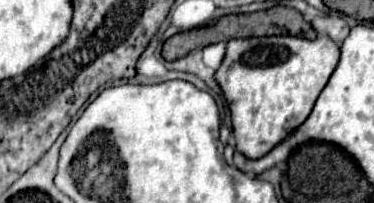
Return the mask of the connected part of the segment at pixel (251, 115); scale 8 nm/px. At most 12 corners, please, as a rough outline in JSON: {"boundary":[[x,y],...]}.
{"boundary":[[330,36],[232,38],[216,70],[236,148],[306,122],[340,58]]}

